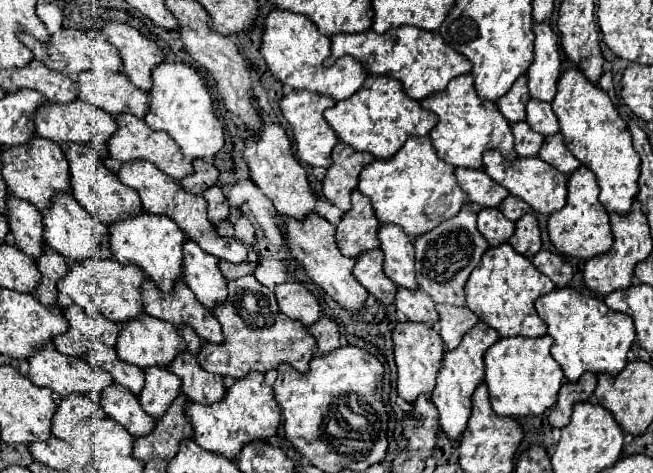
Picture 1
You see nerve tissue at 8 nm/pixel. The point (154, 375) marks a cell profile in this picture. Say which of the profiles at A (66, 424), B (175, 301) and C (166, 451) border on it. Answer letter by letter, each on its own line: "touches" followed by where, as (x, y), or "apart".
A: apart
B: apart
C: touches (168, 407)

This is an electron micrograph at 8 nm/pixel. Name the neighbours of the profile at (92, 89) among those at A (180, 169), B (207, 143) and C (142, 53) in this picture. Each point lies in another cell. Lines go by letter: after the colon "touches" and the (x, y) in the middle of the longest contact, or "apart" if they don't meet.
A: touches (130, 114)
B: touches (149, 104)
C: touches (132, 83)

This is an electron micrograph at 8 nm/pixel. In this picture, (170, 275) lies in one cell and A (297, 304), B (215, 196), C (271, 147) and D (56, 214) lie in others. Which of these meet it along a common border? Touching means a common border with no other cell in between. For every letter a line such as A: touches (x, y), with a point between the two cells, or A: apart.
A: apart
B: apart
C: apart
D: touches (108, 241)

